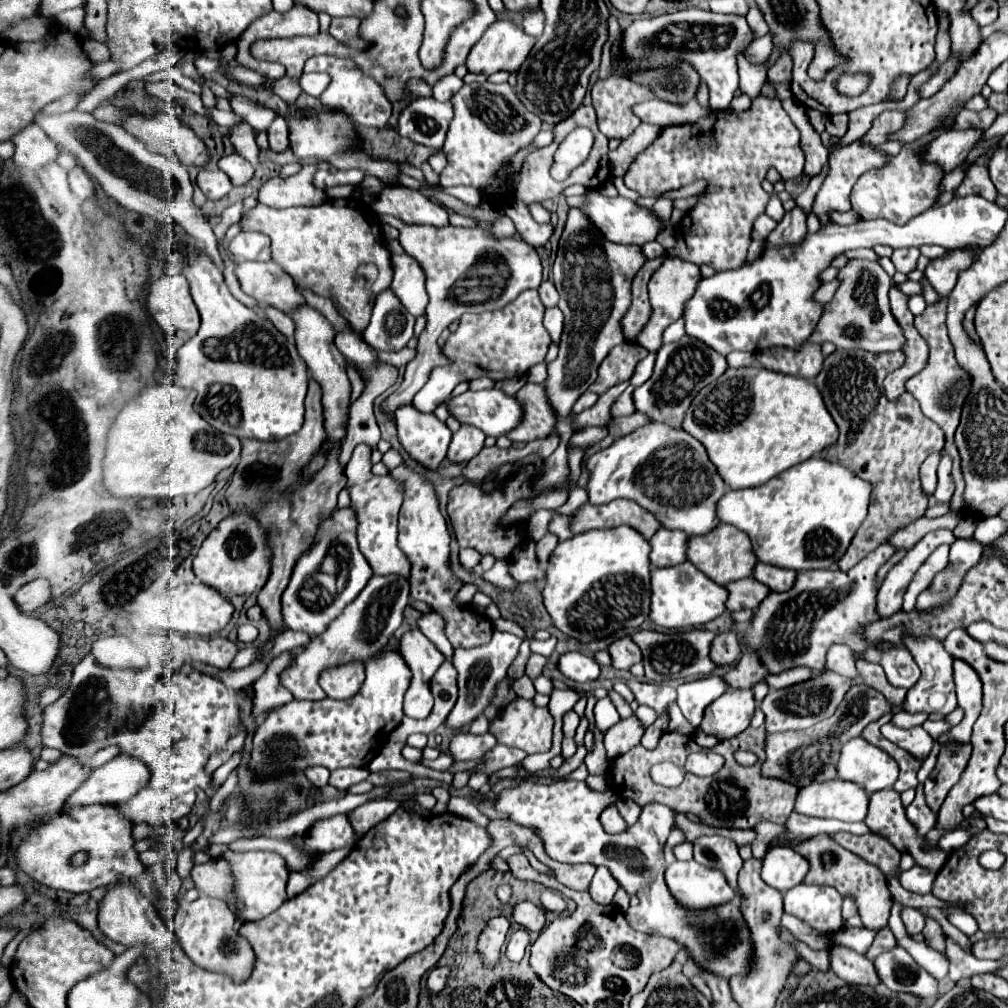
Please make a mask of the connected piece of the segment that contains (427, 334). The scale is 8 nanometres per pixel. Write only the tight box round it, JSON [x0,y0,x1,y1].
[380,215,542,415]

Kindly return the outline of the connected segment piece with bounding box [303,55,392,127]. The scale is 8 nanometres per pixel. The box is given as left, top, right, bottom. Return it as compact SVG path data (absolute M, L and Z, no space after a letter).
M318 55L308 59L305 63L303 73L321 72L328 73L332 77L328 89L324 91L324 95L320 97L322 107L328 111L340 111L344 115L348 115L354 123L358 125L368 125L368 127L384 127L392 115L392 105L390 101L382 95L382 89L378 83L374 83L374 79L364 77L350 59L338 59L338 57L330 57L330 55Z

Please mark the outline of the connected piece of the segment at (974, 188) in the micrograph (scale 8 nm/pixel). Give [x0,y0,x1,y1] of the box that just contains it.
[956,165,996,201]

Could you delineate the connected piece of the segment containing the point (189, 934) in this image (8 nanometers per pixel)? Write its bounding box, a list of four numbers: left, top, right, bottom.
[174,897,254,983]

